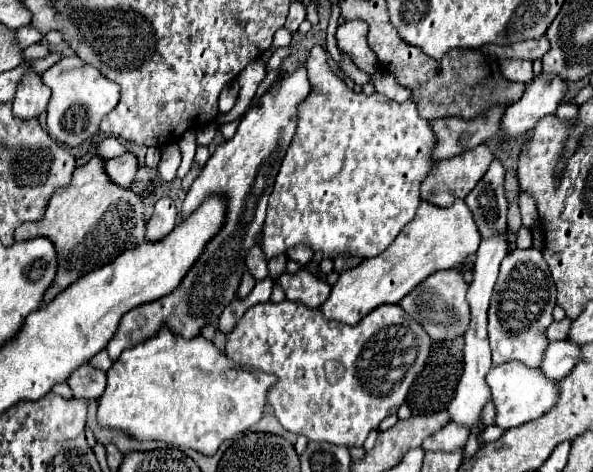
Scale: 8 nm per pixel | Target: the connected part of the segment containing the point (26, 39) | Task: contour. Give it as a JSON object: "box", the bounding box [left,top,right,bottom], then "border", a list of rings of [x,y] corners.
{"box":[18,27,44,49],"border":[[[22,27],[22,29],[18,29],[18,41],[20,41],[22,49],[26,49],[26,47],[30,47],[34,43],[40,43],[42,39],[44,39],[44,33],[40,33],[34,27]]]}

